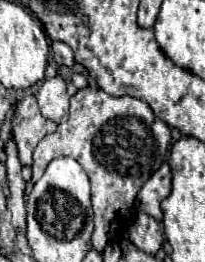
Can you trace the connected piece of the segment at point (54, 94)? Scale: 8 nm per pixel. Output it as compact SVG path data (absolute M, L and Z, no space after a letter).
M62 77L46 79L36 93L40 111L46 119L54 123L62 123L68 119L68 93L66 93L66 81Z

